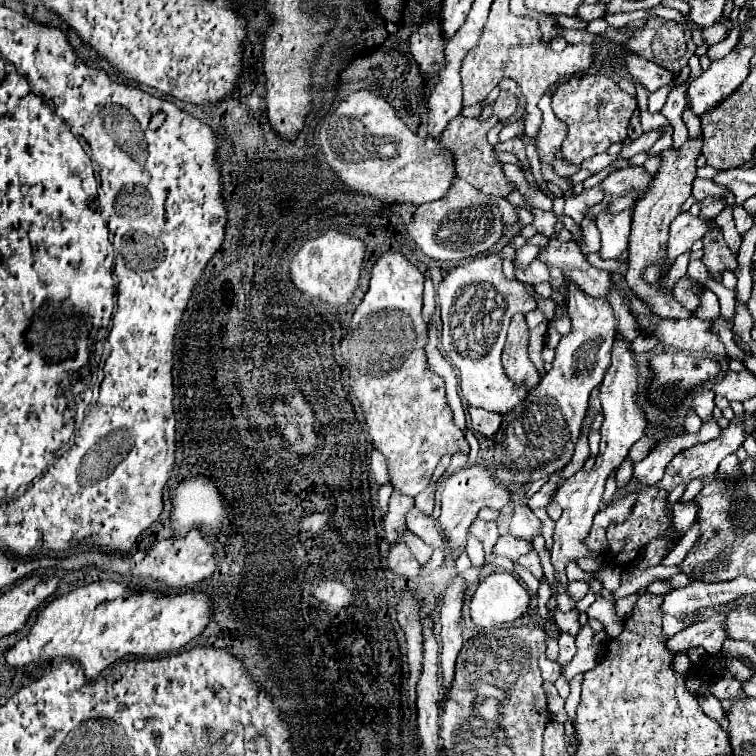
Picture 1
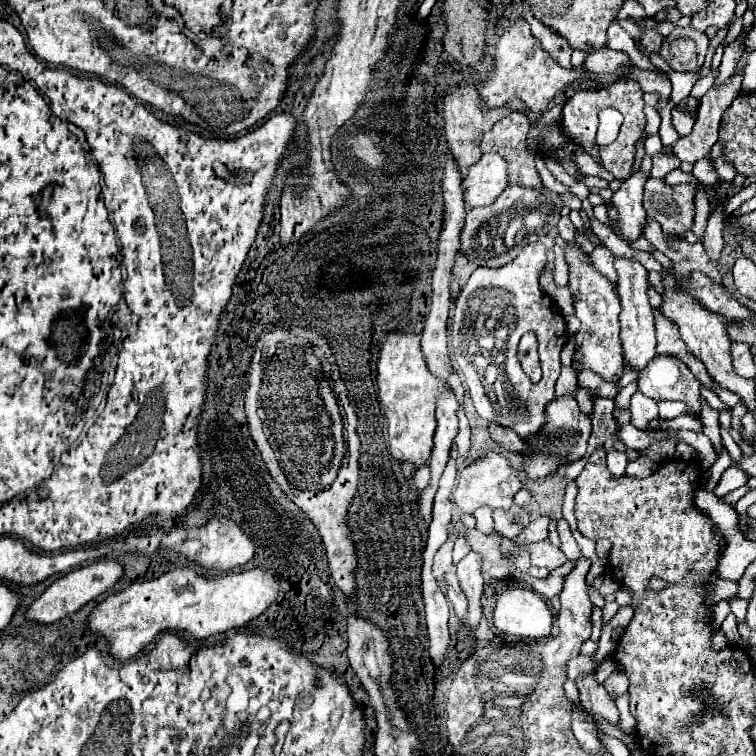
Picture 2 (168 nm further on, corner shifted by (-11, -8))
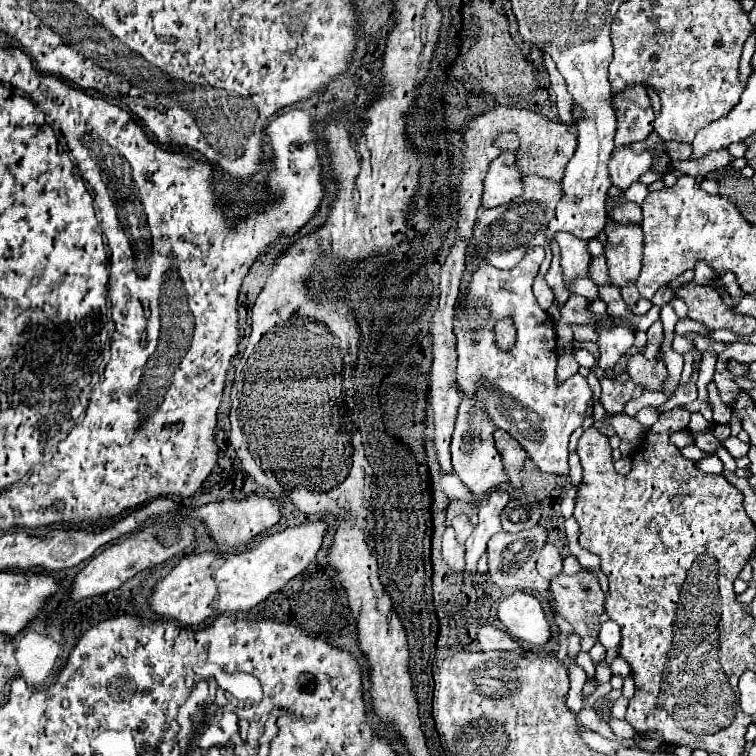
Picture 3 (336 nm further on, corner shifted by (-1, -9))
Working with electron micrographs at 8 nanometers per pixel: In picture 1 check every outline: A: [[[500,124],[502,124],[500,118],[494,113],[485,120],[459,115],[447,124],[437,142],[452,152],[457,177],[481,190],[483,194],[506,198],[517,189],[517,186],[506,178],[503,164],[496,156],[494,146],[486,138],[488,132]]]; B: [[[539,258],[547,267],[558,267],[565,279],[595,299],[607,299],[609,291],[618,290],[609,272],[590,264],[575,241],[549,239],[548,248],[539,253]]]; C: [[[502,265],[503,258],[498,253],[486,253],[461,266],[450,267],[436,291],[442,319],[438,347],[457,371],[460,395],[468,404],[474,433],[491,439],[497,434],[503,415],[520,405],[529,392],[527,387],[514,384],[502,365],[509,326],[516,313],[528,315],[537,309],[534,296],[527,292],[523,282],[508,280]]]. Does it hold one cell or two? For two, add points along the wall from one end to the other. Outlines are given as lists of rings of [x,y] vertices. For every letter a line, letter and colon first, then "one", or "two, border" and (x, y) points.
A: one
B: one
C: two, border (468, 407), (481, 407), (502, 415)

